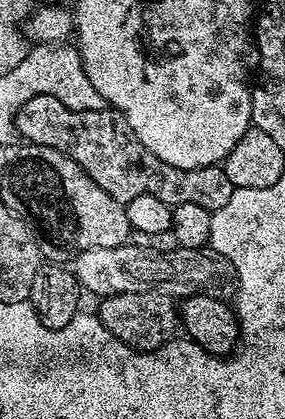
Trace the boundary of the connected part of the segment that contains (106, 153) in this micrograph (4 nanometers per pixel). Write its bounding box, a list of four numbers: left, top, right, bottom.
[16,95,234,212]

